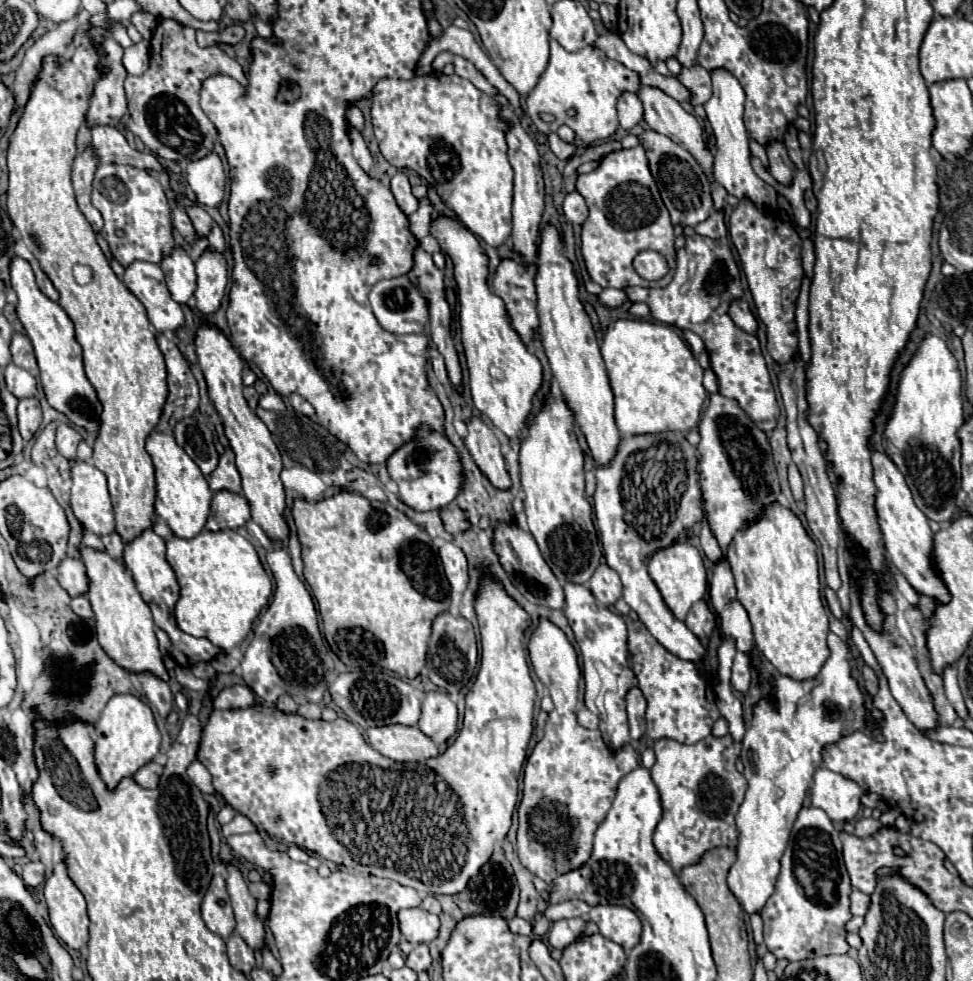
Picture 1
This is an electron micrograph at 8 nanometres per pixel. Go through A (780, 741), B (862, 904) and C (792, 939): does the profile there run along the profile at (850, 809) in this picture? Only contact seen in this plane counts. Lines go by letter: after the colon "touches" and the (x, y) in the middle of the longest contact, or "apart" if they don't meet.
A: touches (812, 778)
B: apart
C: touches (826, 814)

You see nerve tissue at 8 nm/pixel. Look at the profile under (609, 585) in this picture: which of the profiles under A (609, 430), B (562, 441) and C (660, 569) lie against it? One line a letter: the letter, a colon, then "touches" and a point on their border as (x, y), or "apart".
A: apart
B: touches (592, 574)
C: apart

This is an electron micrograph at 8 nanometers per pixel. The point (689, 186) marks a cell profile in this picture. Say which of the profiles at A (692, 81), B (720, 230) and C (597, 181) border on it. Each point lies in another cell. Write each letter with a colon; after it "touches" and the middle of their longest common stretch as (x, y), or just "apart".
A: apart
B: touches (705, 219)
C: touches (656, 183)

